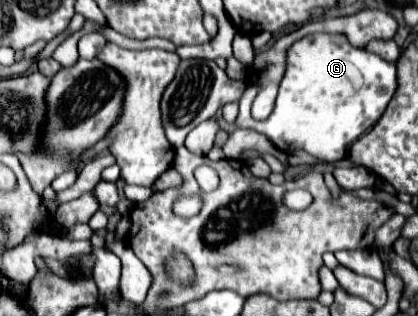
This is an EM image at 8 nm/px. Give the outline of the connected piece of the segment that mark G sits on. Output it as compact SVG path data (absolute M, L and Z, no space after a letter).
M307 35L289 49L285 75L273 113L265 121L251 119L251 103L259 89L247 87L239 99L237 127L263 133L283 153L305 149L313 157L335 163L347 157L353 141L369 131L397 89L397 67L375 53L353 47L343 35Z

